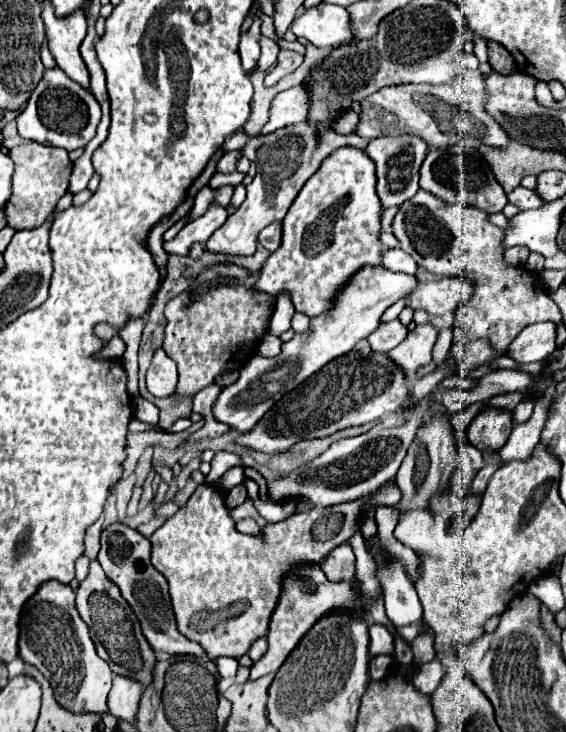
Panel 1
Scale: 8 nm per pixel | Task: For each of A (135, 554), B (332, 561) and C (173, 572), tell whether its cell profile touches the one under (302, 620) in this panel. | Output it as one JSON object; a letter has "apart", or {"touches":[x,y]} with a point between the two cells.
{"A":"apart","B":{"touches":[344,579]},"C":{"touches":[281,591]}}

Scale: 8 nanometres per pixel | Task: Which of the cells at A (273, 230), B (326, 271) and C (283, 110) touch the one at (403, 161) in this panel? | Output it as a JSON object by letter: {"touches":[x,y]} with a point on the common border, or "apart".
{"A":"apart","B":{"touches":[375,177]},"C":"apart"}

